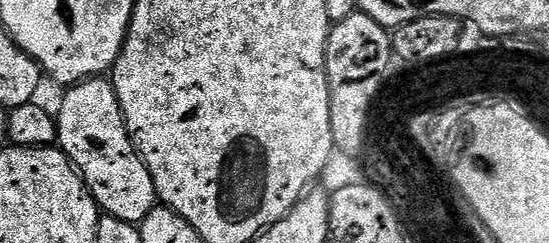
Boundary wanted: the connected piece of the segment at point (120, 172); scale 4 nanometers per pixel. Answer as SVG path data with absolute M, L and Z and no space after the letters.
M94 77L72 84L66 91L61 108L55 111L57 143L81 174L101 211L139 225L159 200L151 173L133 148L112 82Z

